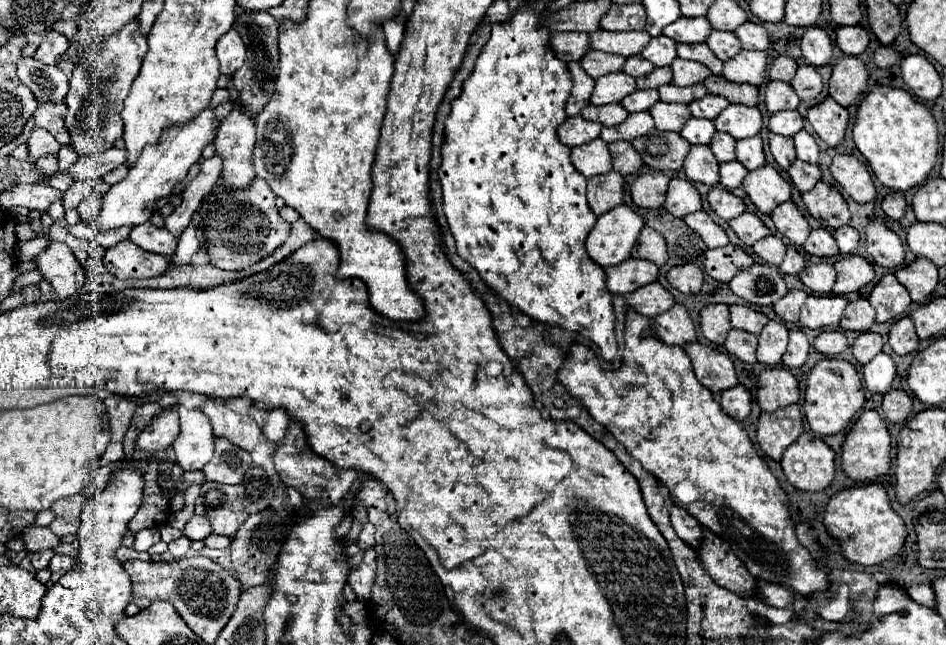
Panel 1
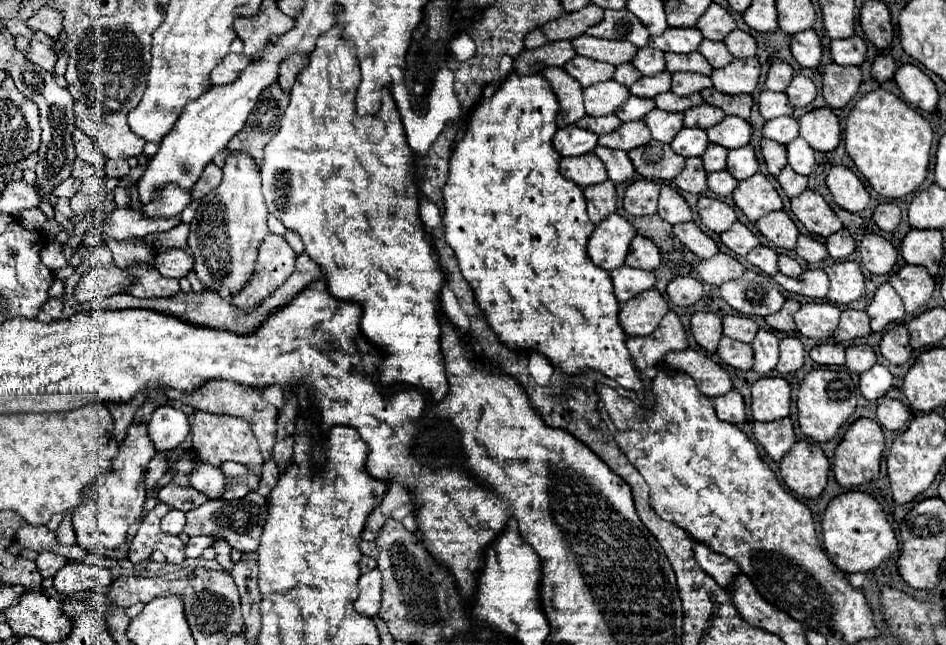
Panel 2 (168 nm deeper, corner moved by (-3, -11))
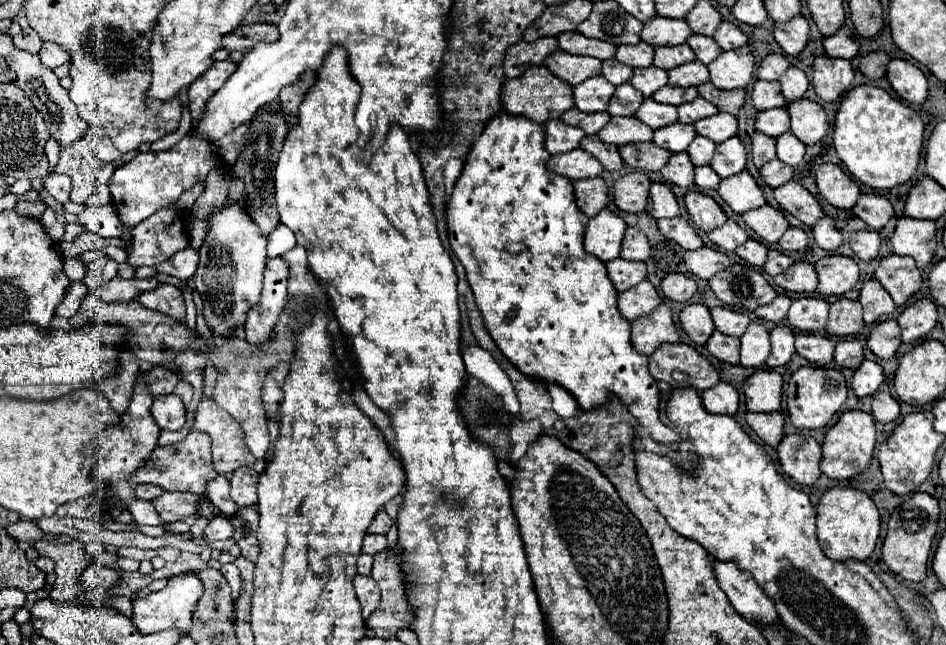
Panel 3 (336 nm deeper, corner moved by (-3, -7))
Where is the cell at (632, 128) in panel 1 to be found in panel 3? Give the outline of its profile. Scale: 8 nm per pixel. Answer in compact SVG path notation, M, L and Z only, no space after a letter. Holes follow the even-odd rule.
M612 116L610 122L598 132L598 138L606 144L622 146L622 144L632 144L632 142L648 142L652 140L652 128L642 124L638 118L620 118Z

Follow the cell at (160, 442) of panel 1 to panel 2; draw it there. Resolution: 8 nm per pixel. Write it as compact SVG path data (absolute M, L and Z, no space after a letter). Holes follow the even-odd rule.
M160 406L148 422L148 436L158 452L168 452L180 446L190 432L188 416L172 406Z

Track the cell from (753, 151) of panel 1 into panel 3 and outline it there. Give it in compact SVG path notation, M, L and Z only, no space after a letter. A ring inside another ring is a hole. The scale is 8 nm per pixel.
M738 136L718 144L710 162L712 162L710 166L714 168L714 172L718 172L720 178L728 178L728 176L734 176L734 174L746 170L744 144L740 142Z

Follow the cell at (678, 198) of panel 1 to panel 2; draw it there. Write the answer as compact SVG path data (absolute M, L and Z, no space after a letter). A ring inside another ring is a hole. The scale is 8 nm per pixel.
M662 184L662 192L660 192L660 200L658 200L658 214L662 220L666 220L670 224L680 224L680 222L692 220L692 208L668 184Z

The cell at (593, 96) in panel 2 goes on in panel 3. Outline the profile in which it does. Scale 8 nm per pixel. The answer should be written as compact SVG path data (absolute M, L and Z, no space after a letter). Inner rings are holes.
M604 76L586 78L574 88L574 106L582 112L604 112L614 94L614 86Z

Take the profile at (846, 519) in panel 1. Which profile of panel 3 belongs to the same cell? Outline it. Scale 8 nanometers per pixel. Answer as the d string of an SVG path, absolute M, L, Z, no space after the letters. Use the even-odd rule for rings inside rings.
M848 486L828 488L816 508L816 534L818 544L830 560L866 560L874 550L880 536L880 514L876 504L866 492Z

